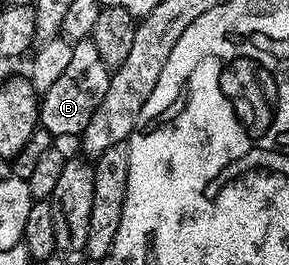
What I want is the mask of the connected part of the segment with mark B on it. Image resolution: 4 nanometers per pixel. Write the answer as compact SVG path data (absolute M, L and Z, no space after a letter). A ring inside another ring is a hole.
M92 37L72 43L72 48L71 61L67 63L63 76L59 76L59 80L55 80L55 84L44 90L39 98L40 129L46 130L58 139L65 138L68 134L80 136L87 128L87 124L91 124L95 108L99 108L103 96L107 96L111 77L111 71L99 56Z

